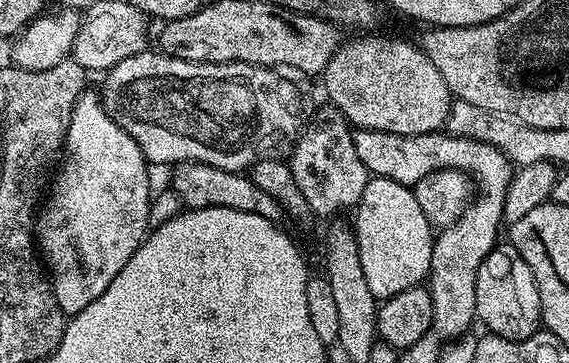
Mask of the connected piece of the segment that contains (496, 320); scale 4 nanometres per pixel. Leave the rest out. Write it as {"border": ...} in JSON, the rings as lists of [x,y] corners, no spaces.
{"border":[[[499,244],[484,256],[480,264],[480,272],[476,272],[476,318],[479,323],[486,325],[485,329],[489,333],[507,338],[513,342],[524,340],[532,336],[542,326],[542,305],[540,304],[540,292],[536,288],[536,280],[532,276],[532,268],[516,252],[516,248],[509,244]]]}

